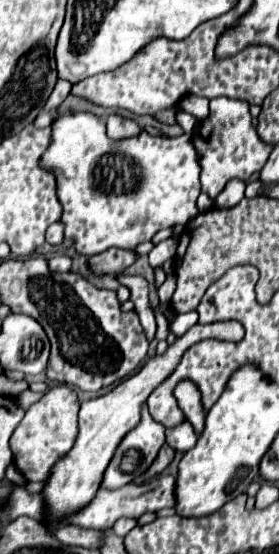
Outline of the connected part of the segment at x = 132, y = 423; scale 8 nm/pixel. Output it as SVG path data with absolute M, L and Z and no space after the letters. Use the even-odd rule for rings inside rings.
M235 320L195 324L185 336L177 338L175 344L169 346L163 356L155 356L155 358L147 360L147 364L135 376L123 380L119 386L115 386L105 396L99 396L99 398L93 398L93 400L87 400L87 402L81 404L79 434L77 434L77 440L73 444L73 450L69 450L61 460L55 462L55 466L51 468L51 474L45 480L45 486L41 490L41 498L45 500L45 518L43 518L43 522L49 528L49 532L55 532L55 528L59 528L65 522L65 518L73 516L73 512L81 512L81 508L95 498L95 494L99 490L99 484L101 484L101 478L103 478L103 472L105 472L117 444L121 442L121 438L131 428L135 428L139 424L141 404L157 388L157 384L173 372L173 368L181 360L181 354L191 344L201 342L205 338L219 338L219 340L239 342L239 340L243 340L243 334L245 334L243 324L235 322Z

